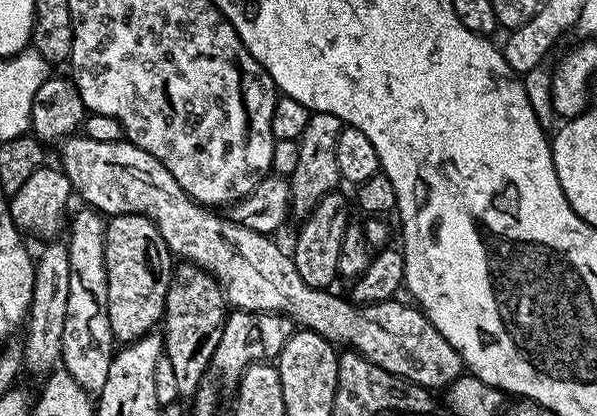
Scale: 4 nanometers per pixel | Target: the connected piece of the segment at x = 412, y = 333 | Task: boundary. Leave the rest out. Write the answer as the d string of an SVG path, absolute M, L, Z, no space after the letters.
M85 134L69 135L59 145L61 170L72 184L73 191L80 196L85 205L104 216L117 214L141 214L146 216L162 232L162 240L166 240L168 250L173 256L180 254L185 263L200 266L203 270L214 272L214 277L224 293L224 301L229 307L237 310L253 312L275 312L284 314L293 323L320 334L327 342L340 348L356 350L366 360L378 364L378 368L386 368L394 376L402 376L406 380L427 386L436 392L446 388L455 378L459 378L465 369L464 361L454 348L450 348L450 340L430 324L430 320L415 305L407 301L389 300L387 302L369 302L357 304L347 297L339 298L331 289L315 290L298 276L298 272L286 264L286 250L269 235L259 234L242 224L232 221L231 217L219 218L213 209L194 201L166 172L166 168L150 152L138 148L133 142L98 142L90 140Z

